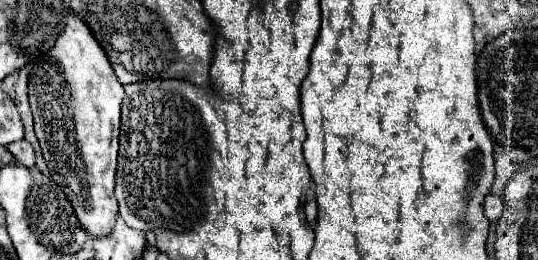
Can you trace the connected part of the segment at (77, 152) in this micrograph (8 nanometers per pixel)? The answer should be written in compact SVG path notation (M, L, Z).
M70 16L62 36L28 78L30 108L50 178L68 196L74 214L90 236L108 236L116 224L114 174L124 88L104 50L78 18Z

